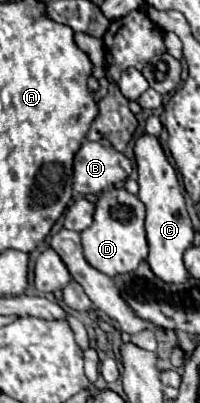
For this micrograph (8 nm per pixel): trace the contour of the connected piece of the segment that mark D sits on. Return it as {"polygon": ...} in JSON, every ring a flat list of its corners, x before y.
{"polygon":[[121,187,103,191,97,199,93,225,81,233,81,241,87,263,91,263,97,271,103,271,109,277,135,271,135,267,147,259,149,251,145,235,145,205,137,199,137,195,131,195]]}

